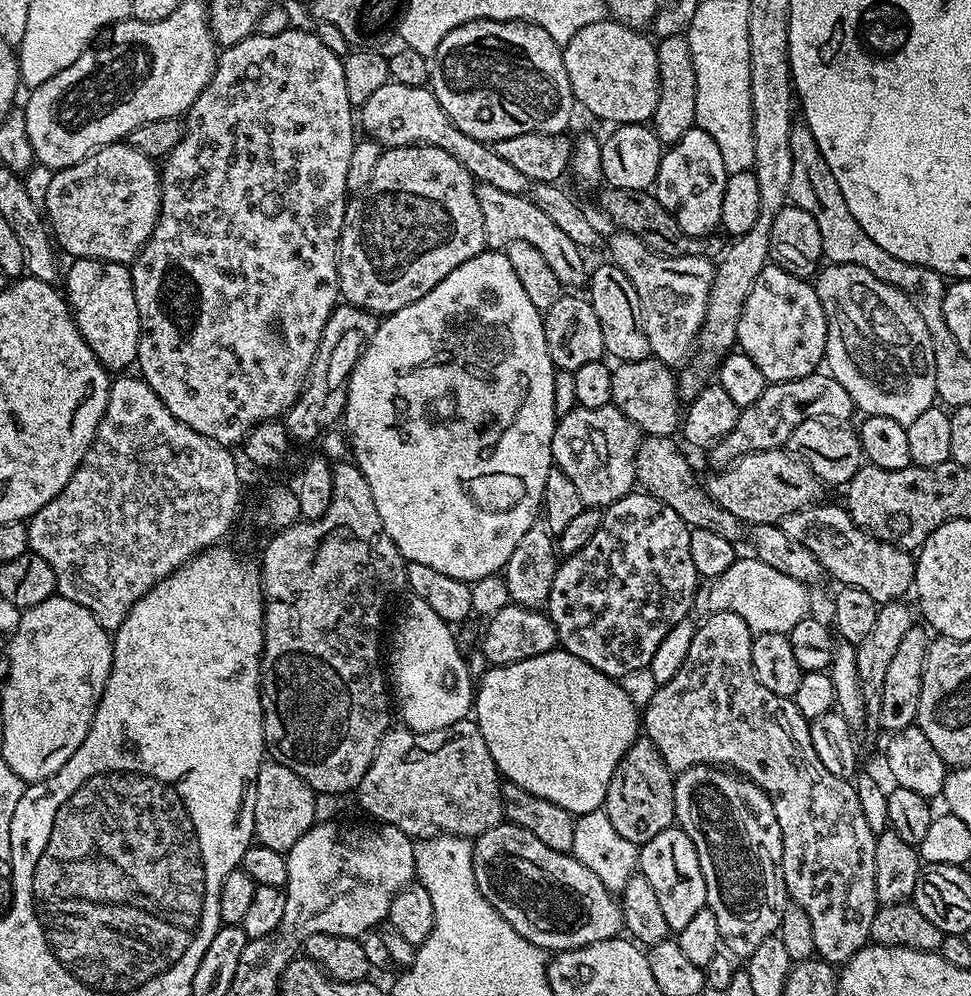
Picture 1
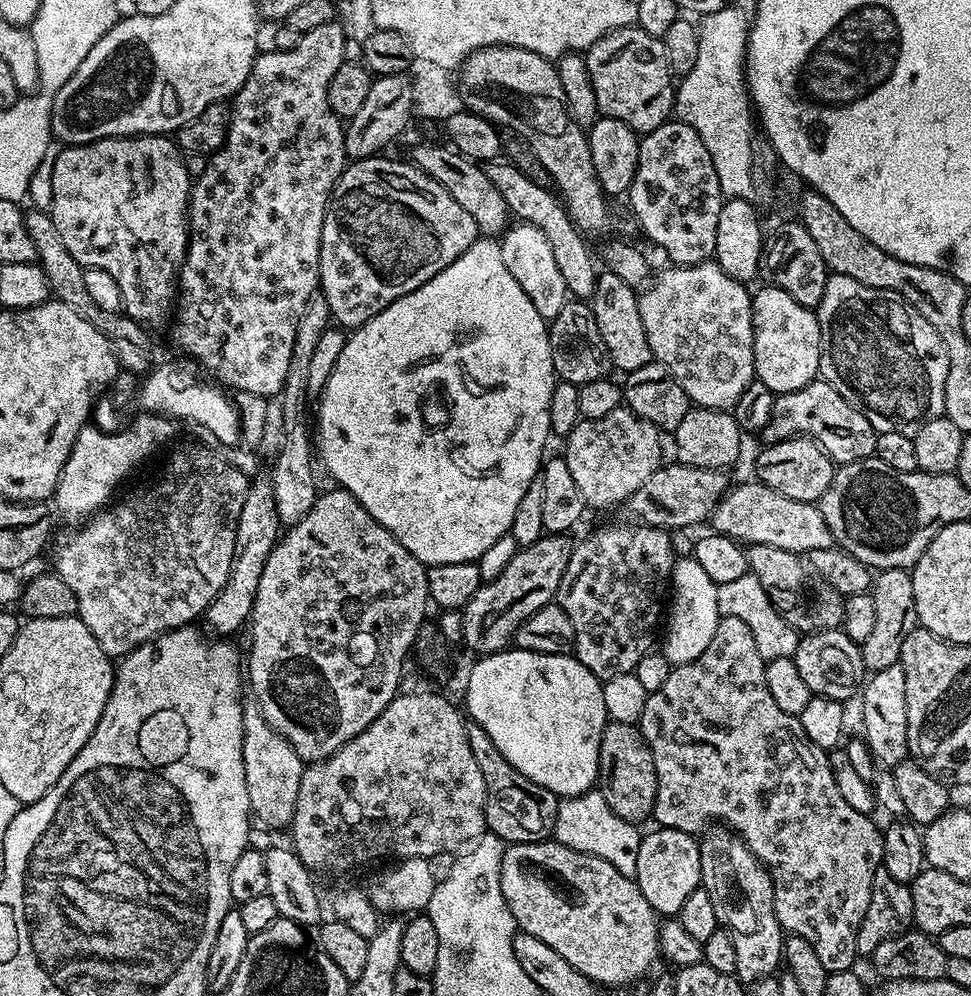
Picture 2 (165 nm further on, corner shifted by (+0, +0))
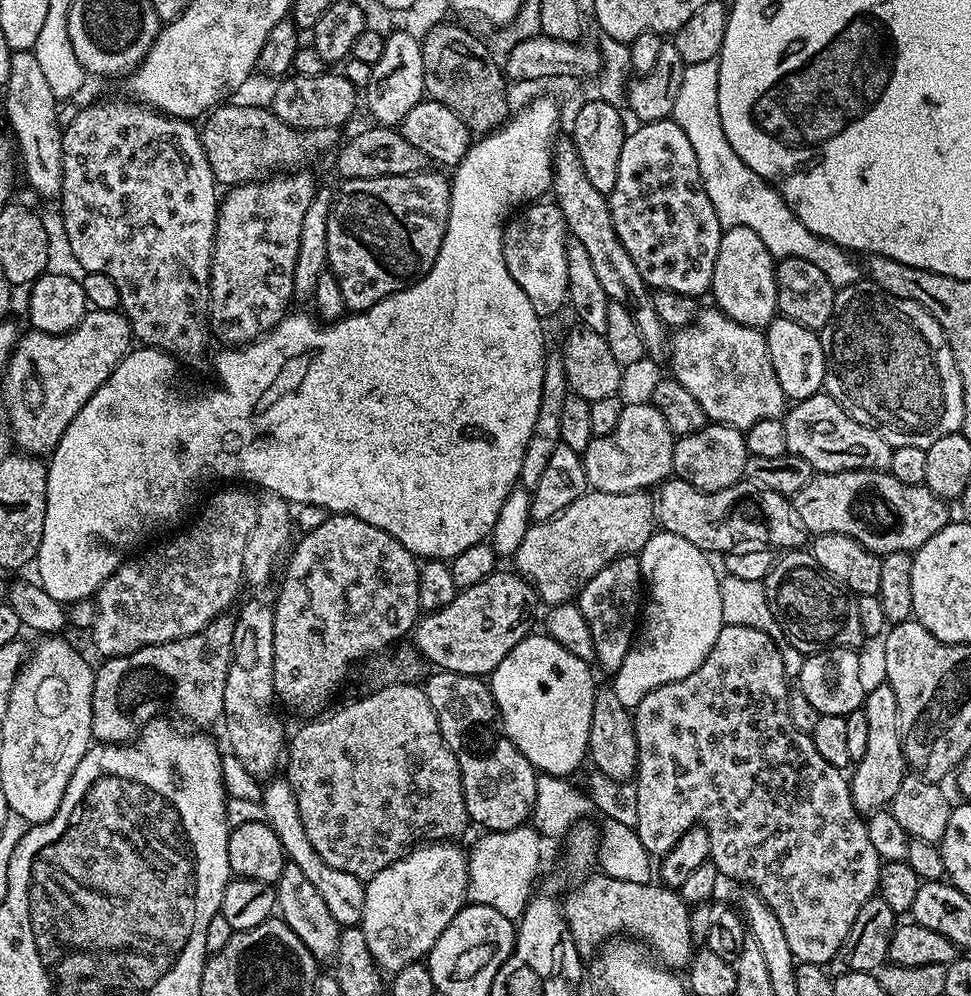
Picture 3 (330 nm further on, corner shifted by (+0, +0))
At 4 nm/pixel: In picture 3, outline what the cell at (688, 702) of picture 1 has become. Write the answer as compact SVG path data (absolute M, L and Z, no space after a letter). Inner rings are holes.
M725 624L710 654L706 654L706 662L702 662L702 666L698 666L694 674L686 674L686 678L678 682L670 682L666 686L650 690L650 694L646 694L642 702L638 702L632 718L638 742L638 762L634 777L638 794L638 822L635 831L652 858L663 858L678 842L678 838L686 834L686 830L697 826L704 828L706 834L710 834L710 860L716 865L719 875L741 880L741 885L752 889L765 900L766 906L782 924L787 945L799 963L828 966L835 956L840 955L840 947L850 934L850 926L854 926L854 918L858 918L858 910L862 910L862 906L866 906L866 902L877 895L882 861L878 850L874 850L874 845L870 842L865 817L852 804L849 777L841 769L830 766L830 762L826 762L826 758L818 754L809 733L798 730L798 726L790 722L788 684L790 678L784 673L782 654L766 632L754 630L750 626Z

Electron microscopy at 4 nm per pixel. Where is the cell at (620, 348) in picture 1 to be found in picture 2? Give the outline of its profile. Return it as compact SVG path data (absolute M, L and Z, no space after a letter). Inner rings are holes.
M607 270L596 277L594 294L590 298L594 322L598 322L598 330L602 334L602 342L606 342L608 357L615 371L627 374L634 370L642 370L642 366L653 363L650 342L646 342L646 330L642 330L642 314L638 314L638 292L618 274Z

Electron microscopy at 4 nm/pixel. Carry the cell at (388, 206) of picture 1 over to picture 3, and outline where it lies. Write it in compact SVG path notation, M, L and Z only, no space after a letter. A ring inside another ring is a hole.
M425 170L415 172L413 176L383 176L382 178L362 178L361 180L344 180L341 183L339 192L335 193L332 201L332 209L330 210L330 218L326 222L326 246L328 247L328 268L334 274L334 278L338 278L338 286L342 286L342 298L346 302L348 312L364 312L370 306L374 306L382 298L386 298L395 292L406 290L415 284L417 280L421 280L431 268L438 258L438 250L442 250L442 238L446 234L446 226L448 225L448 215L450 214L450 198L452 190L450 180L447 175L443 176L443 171Z

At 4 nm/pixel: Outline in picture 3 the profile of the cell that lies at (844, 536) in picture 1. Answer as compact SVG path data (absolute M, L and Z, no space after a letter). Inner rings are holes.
M669 478L659 485L654 503L656 523L663 531L678 534L678 538L694 542L694 546L709 554L727 554L749 546L800 550L806 544L806 533L792 508L791 499L749 480L726 486L726 490L703 492L690 486L690 482Z

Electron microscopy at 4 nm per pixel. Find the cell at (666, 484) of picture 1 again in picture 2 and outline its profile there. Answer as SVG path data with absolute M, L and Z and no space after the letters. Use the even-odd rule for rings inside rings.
M749 544L746 551L749 573L762 582L762 590L766 590L766 598L770 598L774 610L778 610L797 632L825 632L843 625L844 597L808 565L801 553L778 550L778 546L765 544Z

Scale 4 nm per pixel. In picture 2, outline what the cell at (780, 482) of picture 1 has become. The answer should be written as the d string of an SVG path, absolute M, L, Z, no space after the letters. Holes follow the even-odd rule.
M679 462L671 463L665 463L654 474L650 474L650 478L646 478L646 482L642 482L638 490L634 490L634 494L626 502L626 508L636 515L633 517L639 523L649 524L651 528L673 530L672 528L688 528L691 524L702 523L703 520L705 523L711 517L712 509L716 507L717 502L724 497L730 487L729 473L718 468L695 468Z

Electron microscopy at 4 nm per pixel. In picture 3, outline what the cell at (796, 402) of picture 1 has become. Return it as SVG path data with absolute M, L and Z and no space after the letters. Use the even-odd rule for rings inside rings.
M817 394L795 401L785 411L782 419L789 454L806 458L813 473L845 472L859 468L883 472L890 466L892 445L885 442L882 434L878 434L870 426L854 422L854 418L850 418L850 414L846 414L844 407L832 396Z

